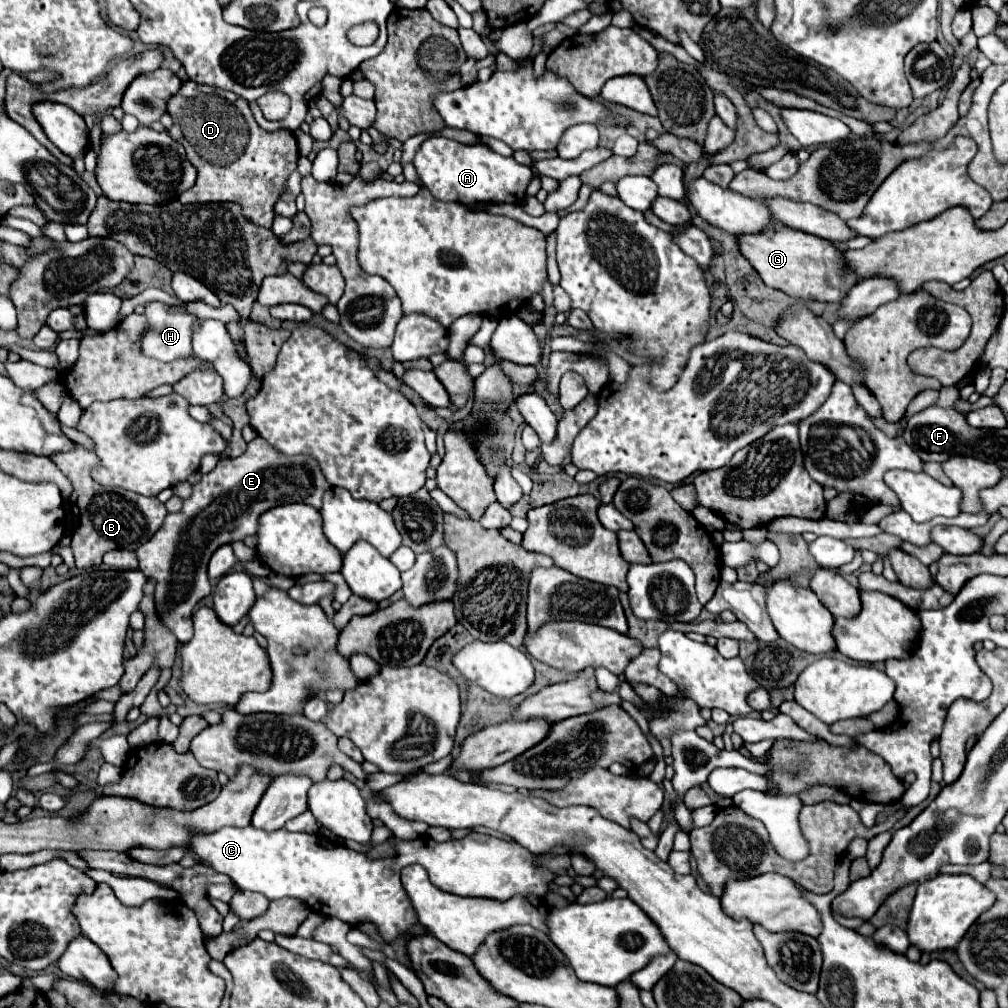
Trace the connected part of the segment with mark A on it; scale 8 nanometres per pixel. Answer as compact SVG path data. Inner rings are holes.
M435 135L429 137L417 151L413 165L417 169L423 185L441 201L457 203L513 203L521 205L525 201L525 189L533 177L531 167L519 165L513 157L501 157L483 143L463 145L453 139Z

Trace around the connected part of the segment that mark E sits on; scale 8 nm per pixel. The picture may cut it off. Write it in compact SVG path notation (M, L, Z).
M263 437L249 441L243 455L219 461L211 473L193 485L193 495L183 501L183 509L167 513L163 527L137 549L139 569L157 581L157 613L181 643L193 637L193 607L211 593L207 577L211 553L223 543L253 535L257 519L265 509L285 503L309 503L321 509L321 497L329 487L315 457L283 455Z

